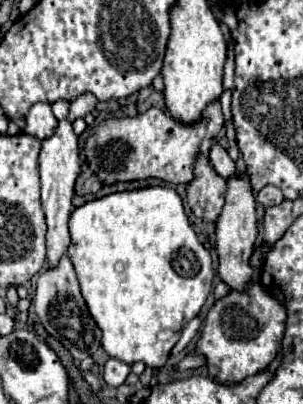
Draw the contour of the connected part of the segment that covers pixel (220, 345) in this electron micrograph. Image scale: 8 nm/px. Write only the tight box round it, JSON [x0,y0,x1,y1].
[194,284,284,384]

